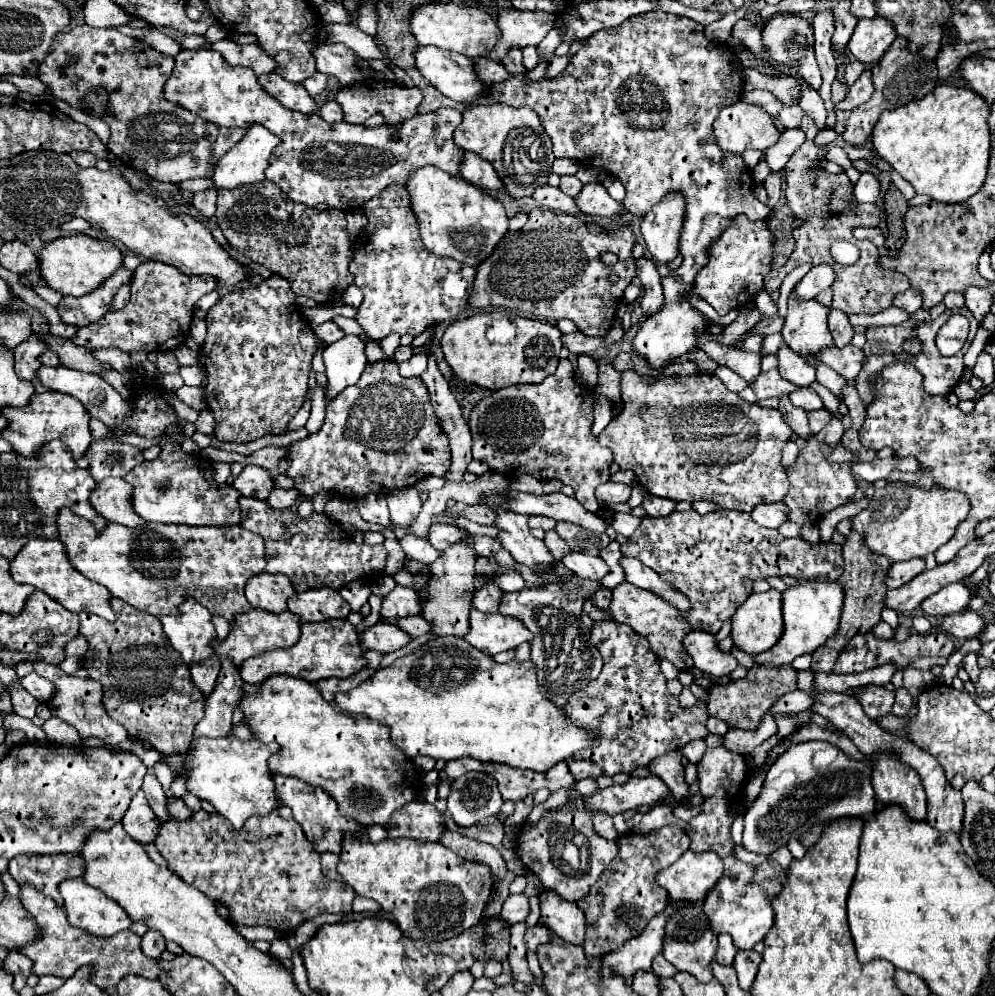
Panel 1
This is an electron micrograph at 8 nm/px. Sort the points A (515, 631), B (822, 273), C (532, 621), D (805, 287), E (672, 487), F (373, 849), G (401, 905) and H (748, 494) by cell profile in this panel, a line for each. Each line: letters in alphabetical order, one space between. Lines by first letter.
A
B D
C
E H
F G

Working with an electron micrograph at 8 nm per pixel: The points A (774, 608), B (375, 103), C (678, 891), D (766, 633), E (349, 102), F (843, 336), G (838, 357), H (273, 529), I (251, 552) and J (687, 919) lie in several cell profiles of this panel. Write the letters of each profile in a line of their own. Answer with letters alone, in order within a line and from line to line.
A D
B E
C
F
G
H
I
J

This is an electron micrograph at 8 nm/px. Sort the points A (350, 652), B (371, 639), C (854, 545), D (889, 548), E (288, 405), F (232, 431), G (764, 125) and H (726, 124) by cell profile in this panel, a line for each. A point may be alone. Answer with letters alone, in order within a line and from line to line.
A
B
C
D
E F
G H

